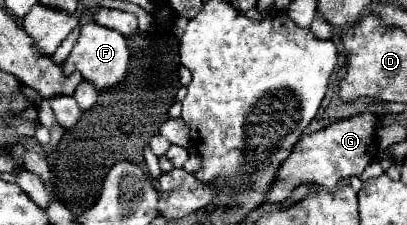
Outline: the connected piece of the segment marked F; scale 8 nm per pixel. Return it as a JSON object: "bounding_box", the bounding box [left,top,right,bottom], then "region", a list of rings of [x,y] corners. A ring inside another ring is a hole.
{"bounding_box":[63,21,129,91],"region":[[[89,21],[81,27],[81,35],[79,35],[73,51],[65,59],[63,69],[65,69],[65,75],[71,75],[73,71],[79,71],[85,81],[91,81],[97,89],[103,91],[103,89],[113,87],[119,81],[123,81],[127,65],[129,65],[127,39],[121,33],[115,33],[113,29],[99,27],[99,23]]]}

